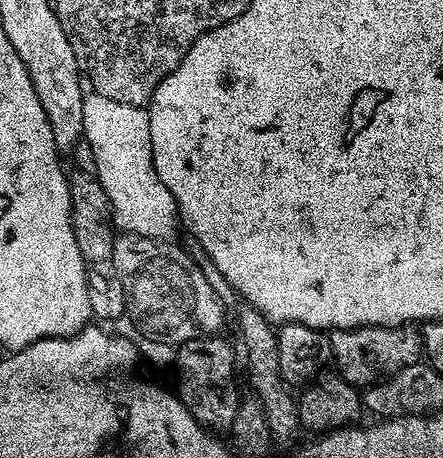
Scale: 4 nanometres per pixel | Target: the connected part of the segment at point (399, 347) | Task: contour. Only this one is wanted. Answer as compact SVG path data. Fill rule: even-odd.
M353 327L347 331L333 330L328 338L334 354L333 366L338 366L335 367L337 374L359 389L374 386L383 373L399 371L401 367L419 362L424 355L421 334L406 327Z

